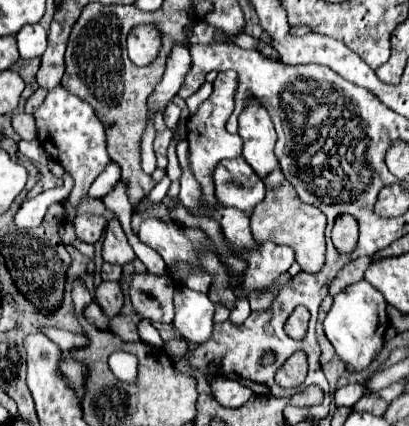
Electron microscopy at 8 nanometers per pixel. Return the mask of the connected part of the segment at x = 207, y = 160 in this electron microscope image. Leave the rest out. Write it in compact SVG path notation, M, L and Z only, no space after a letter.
M219 72L219 76L213 82L213 94L199 106L197 114L187 120L187 126L189 126L189 138L187 138L187 142L189 142L189 166L191 166L191 172L193 172L195 180L201 186L201 200L199 200L201 204L197 206L195 212L189 210L189 208L187 208L187 212L191 216L197 216L197 218L201 218L201 216L211 218L211 212L213 210L223 208L223 204L217 202L211 174L213 174L215 166L221 160L231 160L231 158L241 156L241 146L243 146L241 138L239 136L233 136L233 134L229 134L225 130L225 122L227 122L227 118L233 112L233 92L235 92L235 86L237 86L235 74Z

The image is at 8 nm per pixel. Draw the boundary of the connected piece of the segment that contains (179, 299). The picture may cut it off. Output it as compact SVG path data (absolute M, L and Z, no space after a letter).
M189 288L175 290L173 326L179 334L195 344L211 338L213 332L213 302L207 294Z

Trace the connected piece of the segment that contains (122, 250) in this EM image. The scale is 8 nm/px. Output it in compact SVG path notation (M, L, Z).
M117 218L107 222L105 240L103 240L103 260L109 264L127 264L135 258L133 248L127 242L127 236Z

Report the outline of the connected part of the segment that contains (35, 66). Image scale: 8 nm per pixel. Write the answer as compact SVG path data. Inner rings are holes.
M19 58L19 60L13 64L13 70L19 72L21 78L25 80L25 90L23 90L23 94L21 94L23 100L27 100L27 98L39 88L37 82L35 82L35 74L37 74L37 70L39 70L39 64L41 64L39 58L31 58L31 60Z

